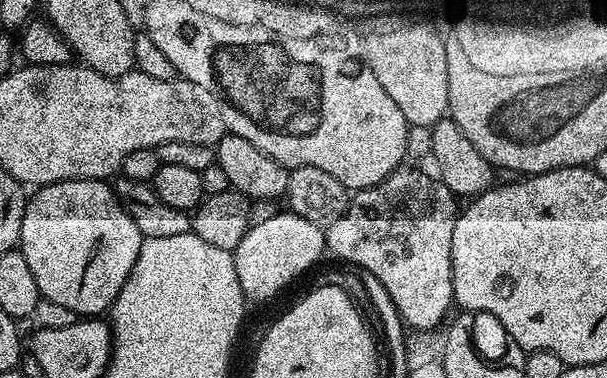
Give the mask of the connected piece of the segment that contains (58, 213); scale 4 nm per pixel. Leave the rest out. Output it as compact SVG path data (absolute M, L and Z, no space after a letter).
M60 181L40 186L34 192L37 194L34 197L32 194L25 202L19 242L23 259L27 259L31 275L35 275L42 298L71 307L78 315L104 314L119 295L123 283L127 283L135 259L139 259L143 240L139 227L131 223L131 215L123 211L116 192L107 186L105 181Z

